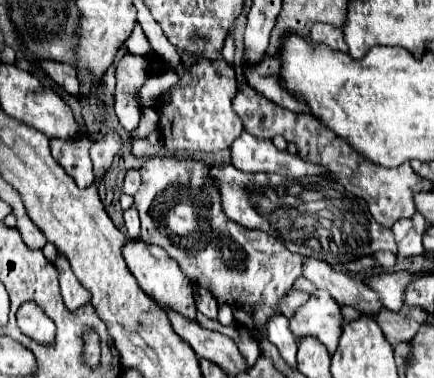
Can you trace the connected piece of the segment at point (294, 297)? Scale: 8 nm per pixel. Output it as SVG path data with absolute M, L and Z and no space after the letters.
M291 289L291 293L287 293L287 297L283 297L283 301L279 301L281 315L285 315L287 319L293 317L295 309L301 307L303 303L307 303L307 299L309 299L309 293L305 293L305 291L297 291L297 289Z

